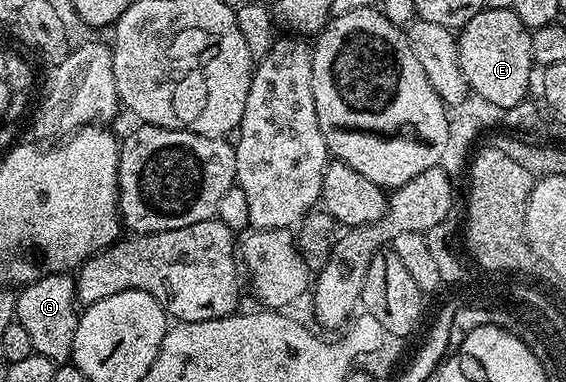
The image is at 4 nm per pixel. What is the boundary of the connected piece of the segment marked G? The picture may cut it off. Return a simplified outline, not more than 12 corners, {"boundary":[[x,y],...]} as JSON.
{"boundary":[[44,274],[17,291],[34,353],[69,363],[80,321],[75,279]]}

